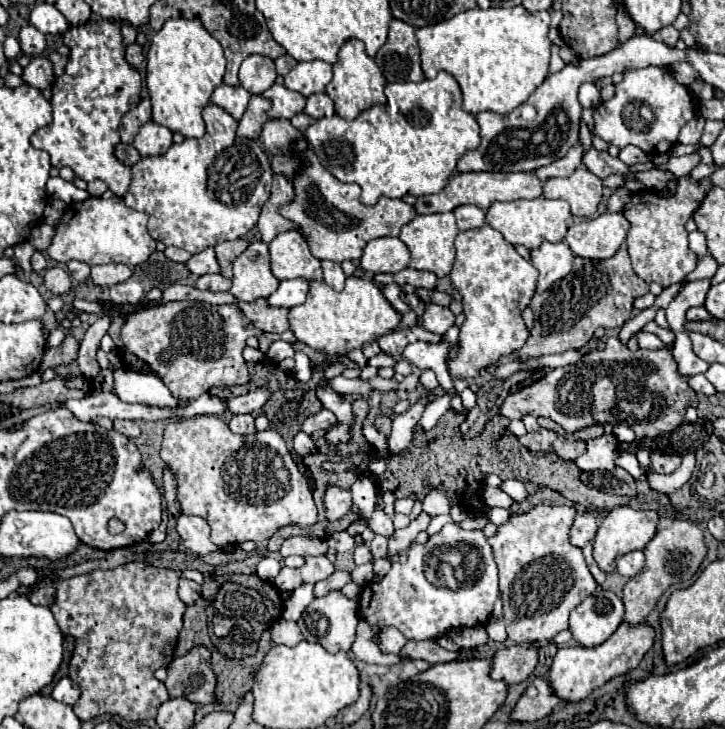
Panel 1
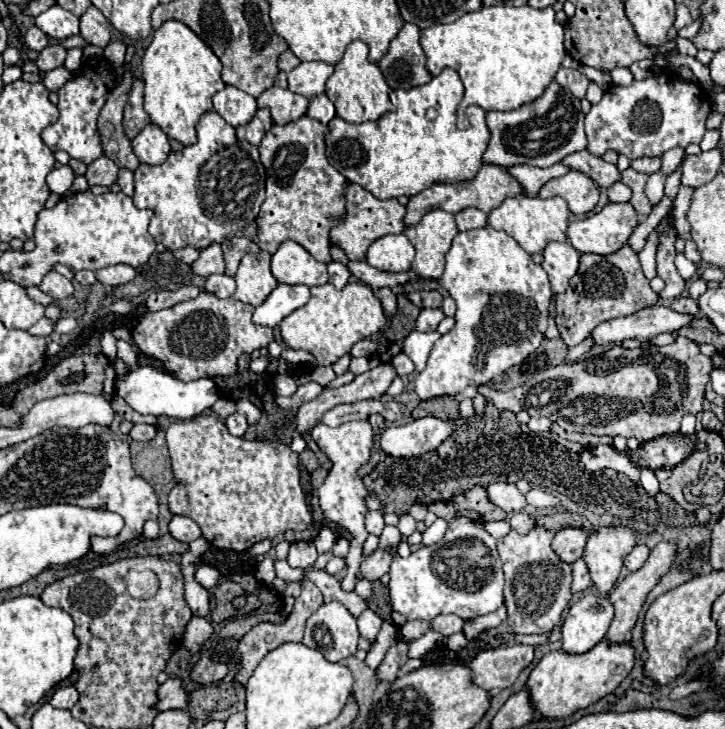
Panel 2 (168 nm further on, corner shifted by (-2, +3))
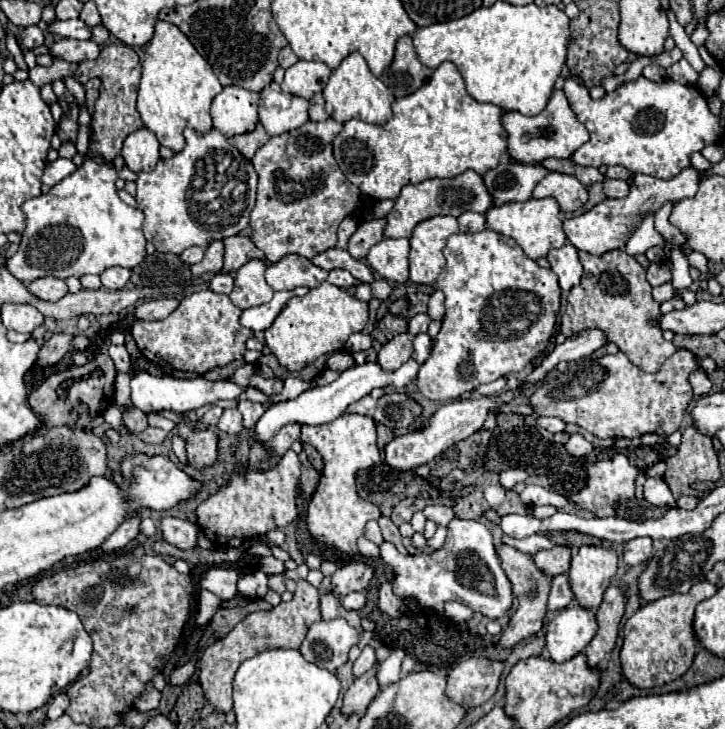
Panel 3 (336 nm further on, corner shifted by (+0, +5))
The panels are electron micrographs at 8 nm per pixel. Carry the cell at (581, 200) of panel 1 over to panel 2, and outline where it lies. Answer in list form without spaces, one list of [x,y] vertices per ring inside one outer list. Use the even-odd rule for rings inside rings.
[[[570,171],[564,177],[548,181],[538,195],[542,199],[558,195],[568,201],[568,209],[574,215],[586,215],[596,207],[600,197],[600,187],[586,173]]]

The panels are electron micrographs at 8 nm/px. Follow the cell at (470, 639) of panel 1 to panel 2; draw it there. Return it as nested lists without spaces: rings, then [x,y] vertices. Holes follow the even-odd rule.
[[[444,615],[444,617],[436,617],[436,621],[432,621],[432,629],[440,631],[442,635],[462,633],[464,631],[464,621],[456,615]]]

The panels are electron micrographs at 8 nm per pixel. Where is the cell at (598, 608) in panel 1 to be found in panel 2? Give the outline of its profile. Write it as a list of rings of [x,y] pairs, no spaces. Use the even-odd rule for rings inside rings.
[[[586,593],[568,611],[562,623],[562,643],[568,653],[586,653],[598,645],[612,623],[614,605],[608,595]]]

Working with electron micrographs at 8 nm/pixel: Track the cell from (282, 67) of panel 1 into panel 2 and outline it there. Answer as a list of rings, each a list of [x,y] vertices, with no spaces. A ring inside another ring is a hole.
[[[288,49],[288,51],[284,51],[284,53],[280,55],[280,59],[278,59],[278,69],[284,71],[284,73],[290,73],[298,63],[300,63],[300,59]]]

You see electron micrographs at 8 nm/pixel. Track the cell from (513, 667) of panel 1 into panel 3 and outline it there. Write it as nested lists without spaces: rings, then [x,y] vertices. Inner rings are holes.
[[[486,657],[462,661],[448,673],[446,697],[466,709],[478,707],[496,693],[500,673],[500,661],[490,661]]]

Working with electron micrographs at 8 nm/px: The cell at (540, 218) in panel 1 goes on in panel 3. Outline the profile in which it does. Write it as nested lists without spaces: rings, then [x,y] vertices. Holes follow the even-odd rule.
[[[552,197],[528,199],[524,203],[508,203],[502,207],[490,207],[486,211],[486,227],[512,237],[522,247],[522,251],[534,261],[540,257],[546,257],[550,249],[566,245],[566,235],[562,231],[562,221],[560,221],[560,207]]]

